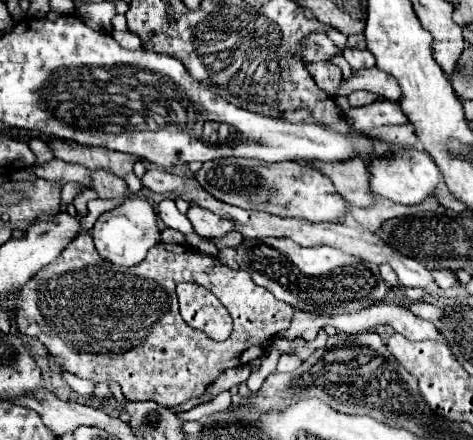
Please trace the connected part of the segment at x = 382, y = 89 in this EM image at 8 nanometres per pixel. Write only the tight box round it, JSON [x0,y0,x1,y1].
[335,68,399,102]

